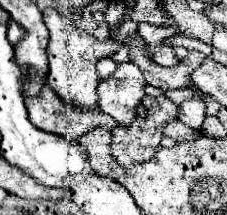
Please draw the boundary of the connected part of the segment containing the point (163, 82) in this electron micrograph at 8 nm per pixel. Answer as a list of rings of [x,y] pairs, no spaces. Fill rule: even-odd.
[[[133,50],[131,52],[131,62],[139,62],[139,66],[143,66],[143,74],[149,86],[161,88],[161,90],[175,90],[175,88],[187,88],[189,80],[191,80],[191,72],[205,60],[205,54],[191,50],[181,64],[173,66],[173,68],[163,68],[153,64],[143,50]]]

